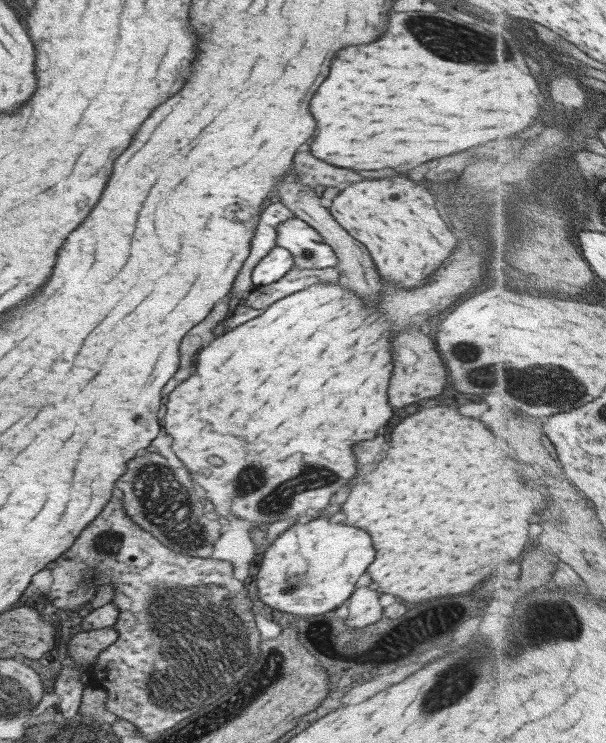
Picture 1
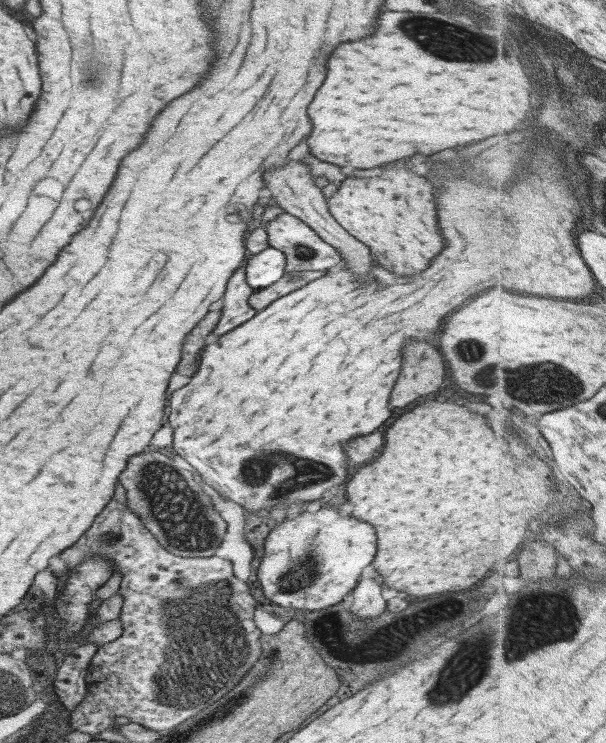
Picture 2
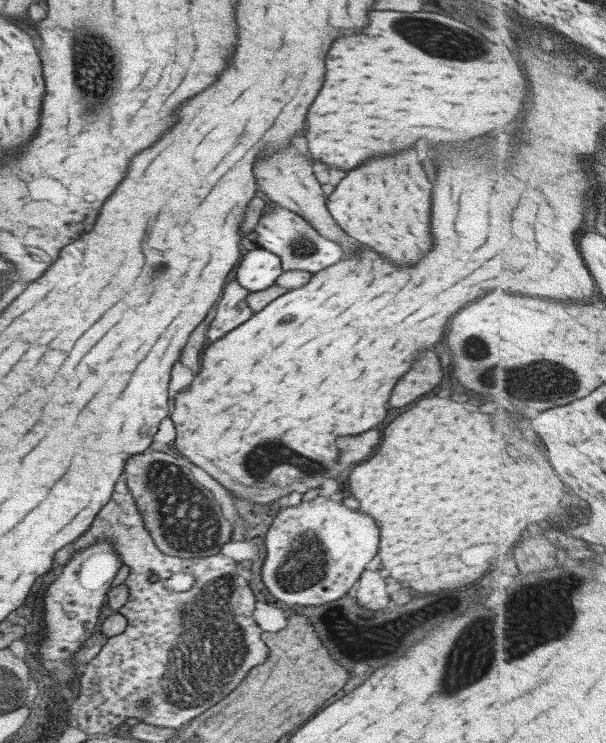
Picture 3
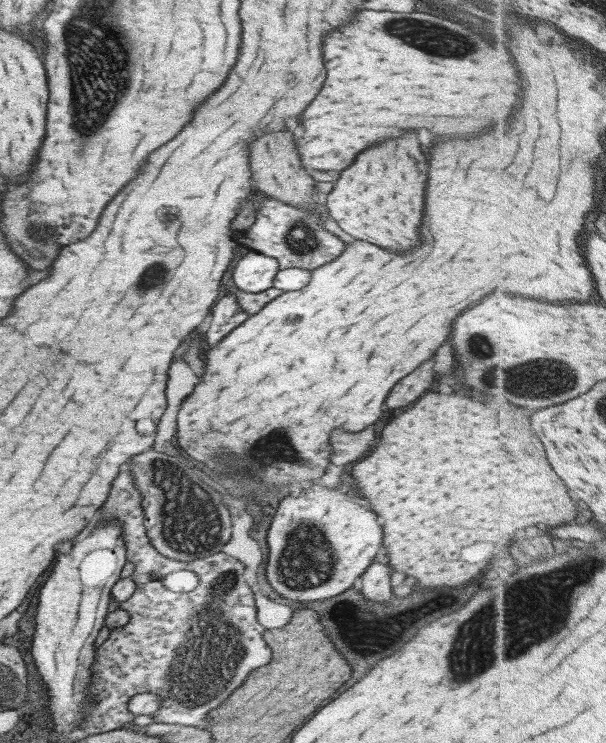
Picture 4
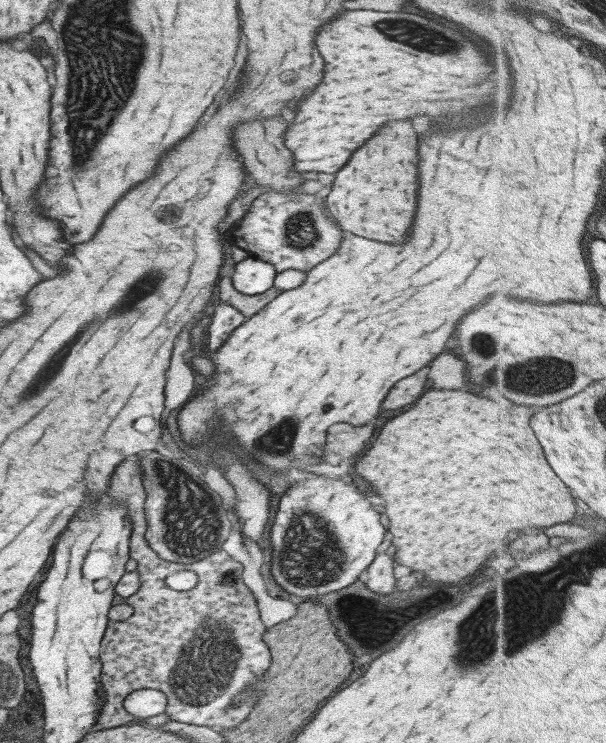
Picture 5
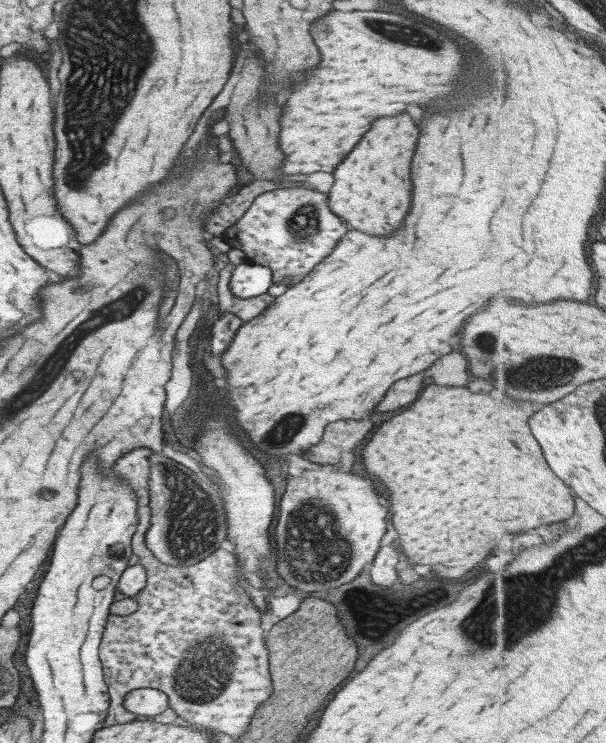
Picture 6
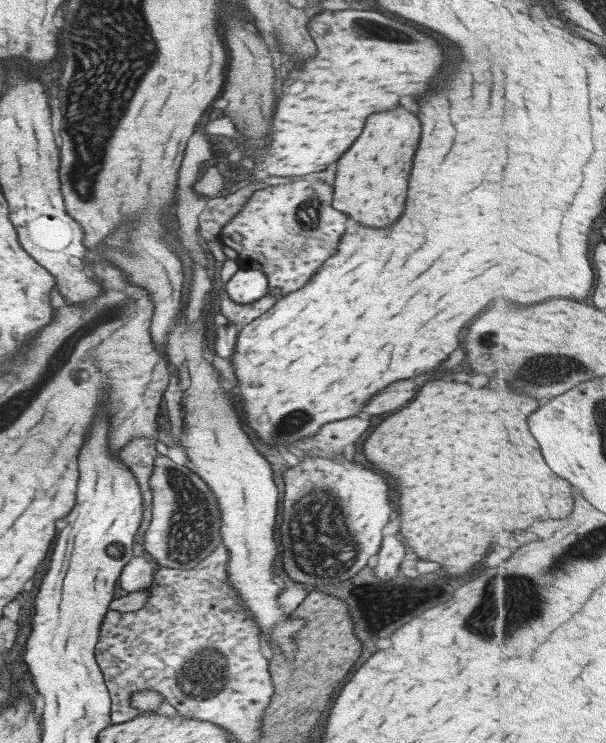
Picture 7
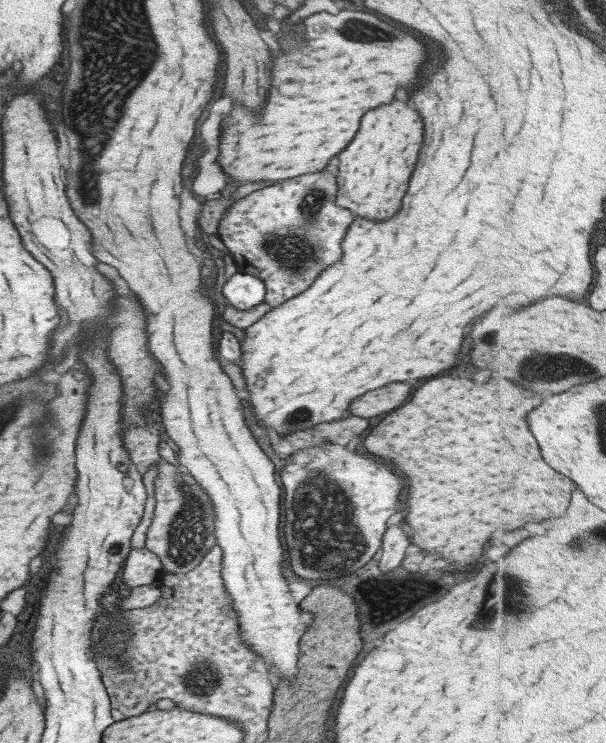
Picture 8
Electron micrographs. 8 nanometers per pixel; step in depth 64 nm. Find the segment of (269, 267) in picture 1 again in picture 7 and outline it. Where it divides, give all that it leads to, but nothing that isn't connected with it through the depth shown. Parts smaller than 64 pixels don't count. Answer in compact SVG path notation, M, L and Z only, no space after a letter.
M238 268L224 286L229 300L237 304L251 304L268 294L267 276L259 270Z

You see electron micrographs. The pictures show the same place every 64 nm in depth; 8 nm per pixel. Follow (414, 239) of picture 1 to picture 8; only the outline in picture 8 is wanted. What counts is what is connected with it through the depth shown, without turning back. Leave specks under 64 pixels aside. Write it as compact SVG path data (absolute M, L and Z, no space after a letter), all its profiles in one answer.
M391 100L391 104L367 110L353 140L337 154L335 205L351 211L353 216L367 217L370 222L389 219L401 206L421 144L423 124L407 102Z

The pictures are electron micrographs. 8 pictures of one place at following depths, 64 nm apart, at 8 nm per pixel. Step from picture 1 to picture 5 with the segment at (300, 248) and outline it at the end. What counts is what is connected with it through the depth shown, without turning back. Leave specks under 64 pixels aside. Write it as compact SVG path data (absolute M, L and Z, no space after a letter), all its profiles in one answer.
M264 192L253 200L240 221L239 225L225 232L226 241L248 252L248 256L269 262L276 273L285 270L306 273L335 254L344 235L335 220L323 216L323 210L315 202L315 196L305 192Z

